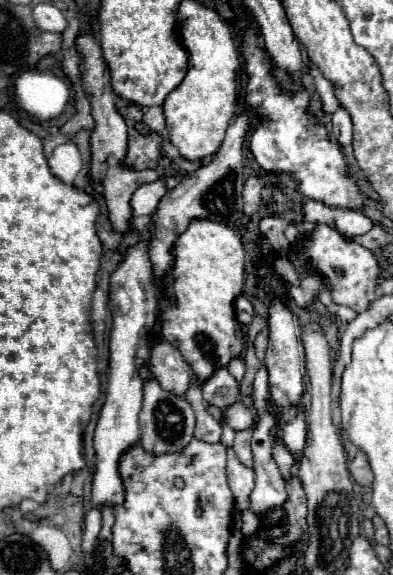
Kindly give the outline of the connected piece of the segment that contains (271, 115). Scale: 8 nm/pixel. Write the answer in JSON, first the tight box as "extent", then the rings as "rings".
{"extent":[243,28,365,208],"rings":[[[249,28],[243,40],[243,58],[245,70],[249,74],[247,84],[247,104],[267,120],[251,134],[251,152],[257,164],[265,170],[275,172],[293,172],[299,180],[299,192],[325,202],[327,206],[339,208],[355,208],[365,202],[365,194],[355,184],[351,174],[347,172],[347,162],[343,158],[343,148],[339,144],[331,144],[327,130],[319,126],[317,116],[307,112],[309,94],[303,86],[293,92],[293,96],[283,94],[277,80],[271,74],[271,60],[263,48],[257,44],[255,28]]]}

